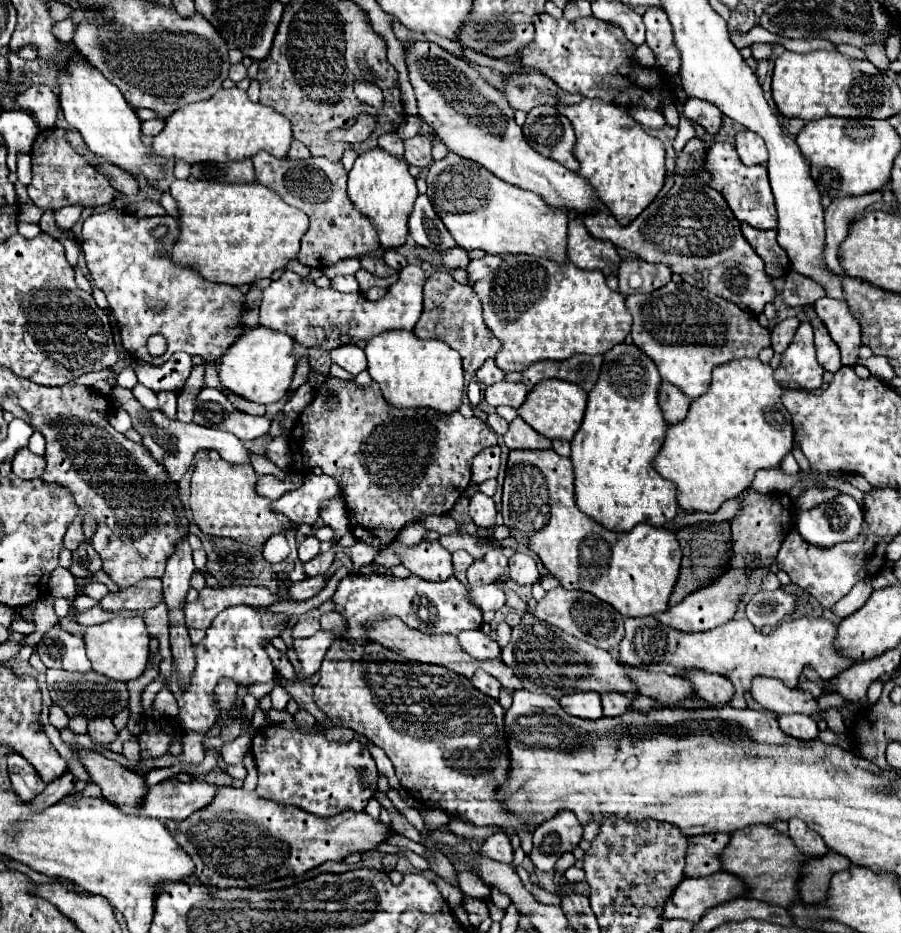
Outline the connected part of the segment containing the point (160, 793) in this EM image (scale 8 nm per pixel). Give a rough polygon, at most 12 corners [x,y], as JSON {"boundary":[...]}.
{"boundary":[[166,780],[152,786],[142,816],[186,820],[212,802],[216,784]]}

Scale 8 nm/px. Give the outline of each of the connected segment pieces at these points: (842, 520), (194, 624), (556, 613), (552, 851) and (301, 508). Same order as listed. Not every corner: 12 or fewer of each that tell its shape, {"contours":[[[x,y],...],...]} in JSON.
{"contours":[[[848,496],[798,516],[798,532],[814,546],[854,540],[862,508]],[[204,586],[184,608],[186,628],[206,630],[228,606],[268,608],[264,586]],[[546,592],[534,616],[616,650],[624,618],[594,594]],[[560,812],[534,830],[530,860],[550,872],[582,840],[582,824]],[[308,474],[272,502],[292,522],[316,524],[320,504],[340,494],[332,476]]]}

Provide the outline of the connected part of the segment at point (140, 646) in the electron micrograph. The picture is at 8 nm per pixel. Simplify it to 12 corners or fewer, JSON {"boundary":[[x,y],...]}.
{"boundary":[[142,616],[88,626],[92,670],[128,682],[146,670]]}

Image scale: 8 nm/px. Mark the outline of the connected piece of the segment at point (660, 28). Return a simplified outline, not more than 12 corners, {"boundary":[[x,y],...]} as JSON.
{"boundary":[[660,8],[644,14],[646,44],[658,69],[674,76],[680,50]]}

